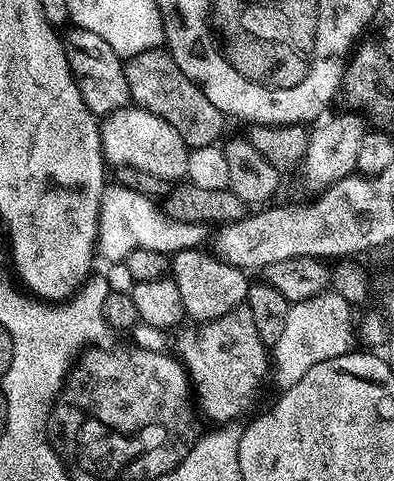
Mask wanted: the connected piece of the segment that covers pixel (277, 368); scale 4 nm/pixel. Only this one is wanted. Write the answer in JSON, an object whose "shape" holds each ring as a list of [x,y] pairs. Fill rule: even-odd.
{"shape":[[[333,289],[322,291],[316,297],[308,297],[299,303],[292,303],[288,309],[288,317],[284,321],[284,333],[272,344],[272,379],[285,389],[296,385],[312,365],[320,365],[320,361],[328,361],[332,357],[347,355],[355,344],[356,319],[352,305],[344,297],[340,297]]]}

